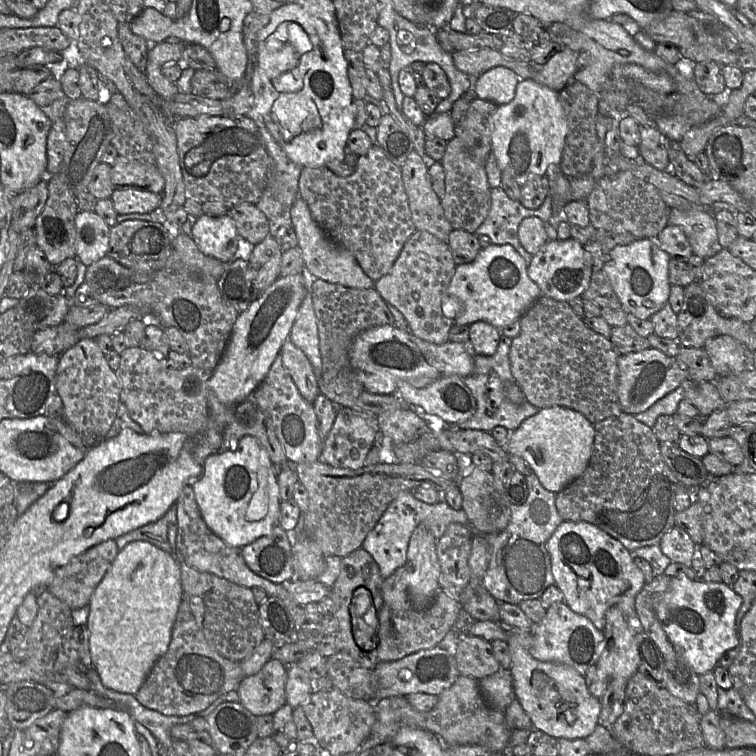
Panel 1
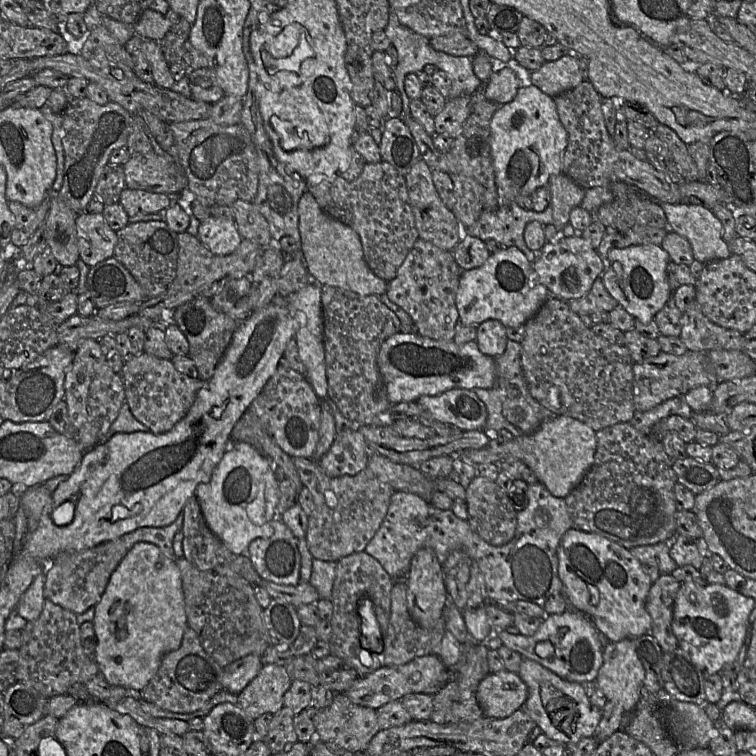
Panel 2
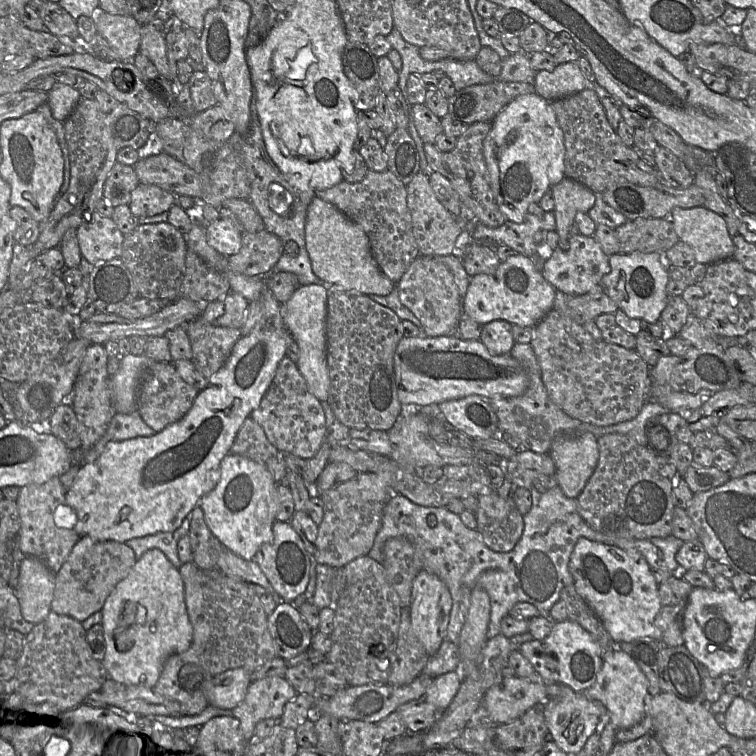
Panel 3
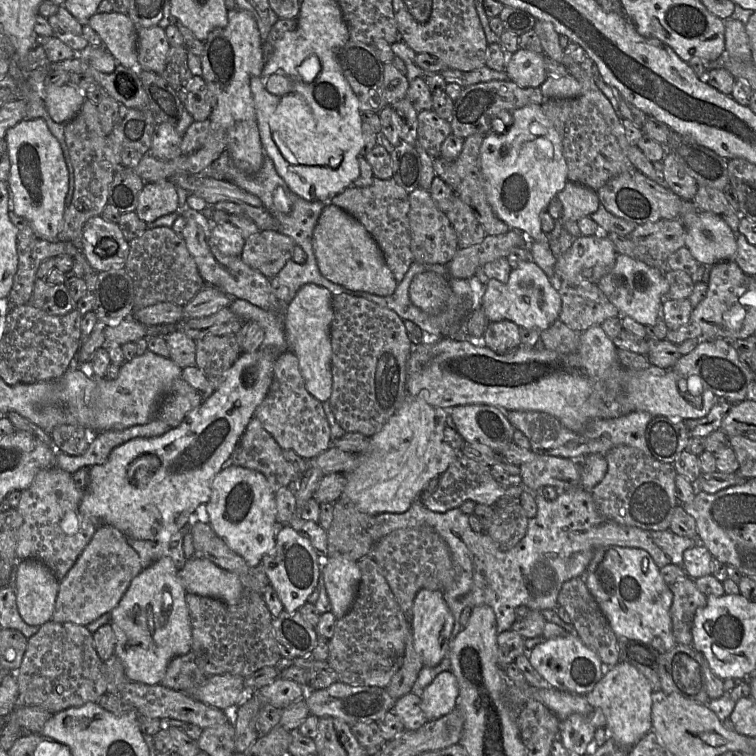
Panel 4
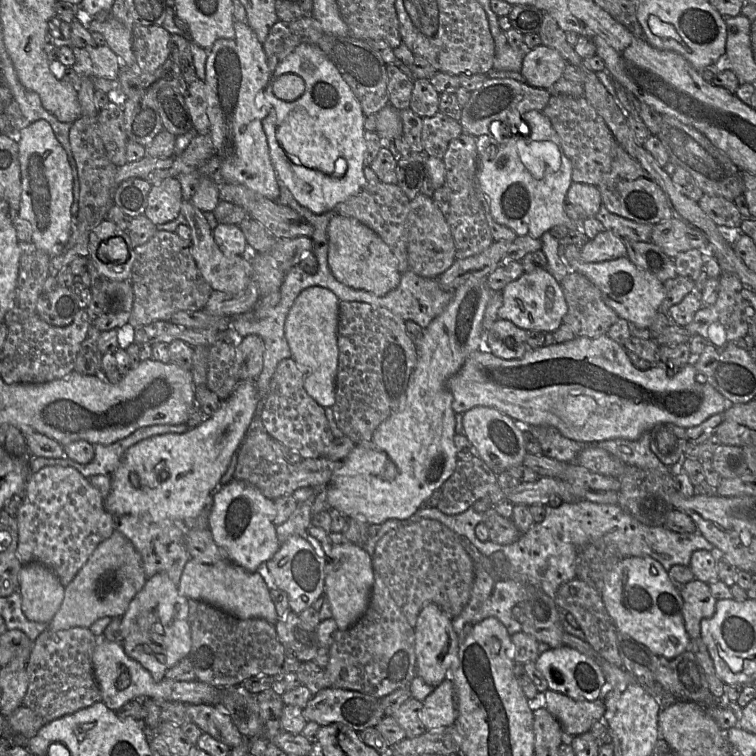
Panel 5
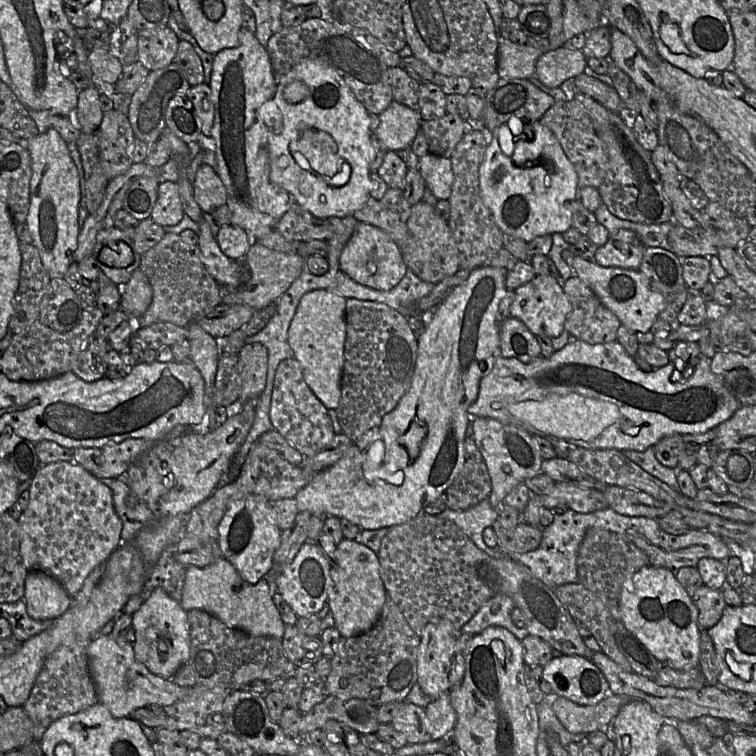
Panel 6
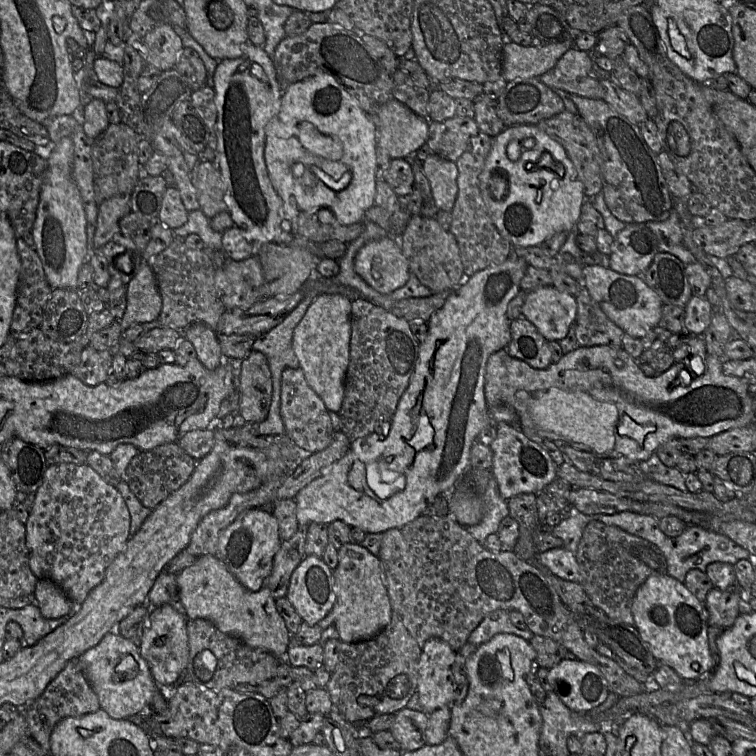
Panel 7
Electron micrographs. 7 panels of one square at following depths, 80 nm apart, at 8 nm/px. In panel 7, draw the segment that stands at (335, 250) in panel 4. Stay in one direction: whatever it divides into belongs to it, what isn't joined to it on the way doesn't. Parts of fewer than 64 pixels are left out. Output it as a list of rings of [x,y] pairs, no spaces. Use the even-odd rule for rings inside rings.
[[[387,236],[370,241],[358,250],[354,270],[369,286],[382,294],[404,286],[410,275],[408,261],[400,246]]]

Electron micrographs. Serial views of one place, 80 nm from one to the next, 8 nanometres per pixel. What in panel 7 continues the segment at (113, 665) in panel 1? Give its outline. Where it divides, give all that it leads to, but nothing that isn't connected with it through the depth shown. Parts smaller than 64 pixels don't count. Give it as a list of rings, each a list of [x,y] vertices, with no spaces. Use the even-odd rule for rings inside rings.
[[[169,604],[152,607],[148,623],[139,647],[141,656],[147,661],[153,679],[159,686],[175,686],[184,674],[189,660],[188,618]]]

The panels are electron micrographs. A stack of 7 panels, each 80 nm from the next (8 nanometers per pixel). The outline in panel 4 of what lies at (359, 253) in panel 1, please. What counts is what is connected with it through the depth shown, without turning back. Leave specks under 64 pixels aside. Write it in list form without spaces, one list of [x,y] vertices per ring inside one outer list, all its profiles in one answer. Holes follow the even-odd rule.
[[[374,177],[370,186],[347,187],[330,201],[357,219],[366,228],[381,249],[385,262],[398,283],[414,261],[411,251],[408,195],[394,178],[383,180]]]

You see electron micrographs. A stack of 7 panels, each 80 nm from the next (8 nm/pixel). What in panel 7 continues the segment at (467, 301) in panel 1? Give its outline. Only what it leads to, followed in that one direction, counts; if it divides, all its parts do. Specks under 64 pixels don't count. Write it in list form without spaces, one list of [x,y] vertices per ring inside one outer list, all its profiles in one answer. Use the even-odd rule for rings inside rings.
[[[553,285],[544,286],[527,292],[521,308],[521,316],[529,320],[548,341],[559,342],[568,334],[577,314],[574,296],[557,290]]]

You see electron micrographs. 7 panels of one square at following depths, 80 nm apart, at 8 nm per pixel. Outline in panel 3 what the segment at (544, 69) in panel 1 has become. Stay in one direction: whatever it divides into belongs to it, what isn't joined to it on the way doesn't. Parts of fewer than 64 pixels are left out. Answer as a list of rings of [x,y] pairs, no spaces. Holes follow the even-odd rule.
[[[577,62],[558,64],[553,71],[537,71],[534,78],[535,92],[548,101],[578,93],[590,85]]]

